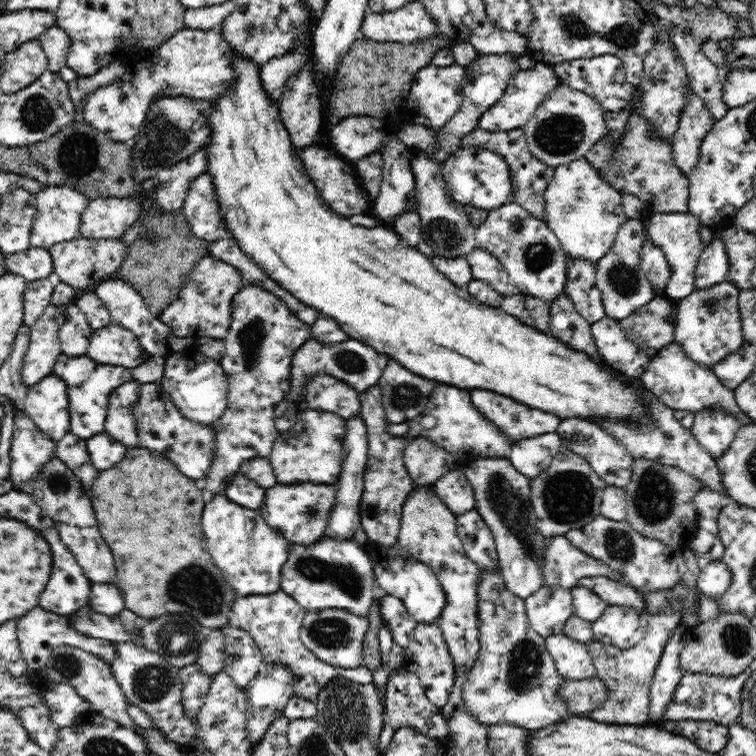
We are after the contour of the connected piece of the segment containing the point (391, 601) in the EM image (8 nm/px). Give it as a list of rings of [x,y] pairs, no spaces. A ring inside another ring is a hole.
[[[386,594],[380,598],[378,606],[382,623],[390,627],[394,643],[406,649],[412,643],[417,620],[398,597]]]

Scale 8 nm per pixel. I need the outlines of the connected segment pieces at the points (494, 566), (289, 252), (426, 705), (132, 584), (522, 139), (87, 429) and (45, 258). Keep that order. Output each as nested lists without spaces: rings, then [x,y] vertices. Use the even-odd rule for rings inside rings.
[[[476,509],[457,516],[457,532],[465,554],[484,572],[499,570],[496,544]]]
[[[232,51],[231,56],[232,67],[234,67],[236,77],[230,83],[230,88],[214,101],[214,110],[212,110],[207,120],[207,124],[211,128],[211,139],[205,147],[208,157],[207,174],[213,180],[215,196],[230,234],[246,253],[246,256],[252,258],[272,280],[275,280],[282,288],[291,292],[303,304],[320,312],[321,316],[332,317],[350,339],[359,340],[371,346],[376,352],[388,355],[390,359],[399,362],[404,368],[418,376],[441,382],[444,385],[458,386],[458,388],[484,388],[484,390],[492,390],[492,392],[498,392],[498,394],[506,394],[506,396],[510,396],[510,398],[514,398],[518,402],[524,402],[524,404],[528,404],[532,408],[556,414],[562,420],[568,417],[580,417],[580,419],[588,419],[588,421],[592,422],[597,422],[598,419],[624,419],[624,421],[636,421],[636,423],[647,421],[647,410],[645,410],[645,406],[641,402],[639,390],[636,390],[629,382],[613,376],[612,370],[598,364],[586,353],[582,354],[582,352],[570,348],[565,342],[552,337],[550,334],[543,333],[535,326],[531,327],[520,322],[515,316],[506,313],[500,307],[488,307],[480,303],[468,292],[468,289],[456,286],[452,281],[448,280],[438,271],[434,263],[430,261],[430,258],[420,253],[417,248],[404,246],[398,233],[392,230],[389,225],[379,224],[373,228],[355,226],[350,223],[349,218],[335,213],[326,204],[326,201],[322,199],[318,189],[316,189],[316,185],[306,173],[299,155],[300,151],[296,151],[292,147],[290,133],[288,133],[286,125],[280,119],[279,106],[269,98],[269,94],[265,92],[262,84],[262,79],[260,79],[261,66],[256,62],[243,60],[242,56],[237,56]]]
[[[405,668],[390,671],[386,682],[385,722],[396,731],[398,728],[411,728],[424,736],[440,740],[449,736],[449,724],[442,709],[430,702],[420,684],[418,676]]]
[[[129,447],[126,456],[110,470],[100,472],[91,484],[92,502],[96,508],[96,518],[100,532],[114,552],[118,568],[118,586],[123,592],[125,610],[134,611],[143,621],[156,618],[168,612],[188,612],[194,616],[207,632],[228,623],[236,591],[226,582],[222,572],[212,562],[204,548],[204,532],[200,526],[204,498],[196,482],[178,472],[174,462],[144,447]]]
[[[478,127],[476,130],[473,130],[470,134],[466,134],[466,136],[462,138],[462,144],[460,144],[460,146],[484,147],[486,149],[492,149],[492,151],[502,155],[510,168],[516,203],[524,207],[526,211],[532,213],[534,217],[544,220],[543,208],[545,206],[543,192],[546,190],[547,184],[554,175],[555,168],[550,167],[548,164],[542,163],[542,160],[535,158],[528,148],[524,131],[521,128],[490,132]]]
[[[62,353],[56,361],[53,374],[64,379],[69,394],[70,432],[83,439],[105,432],[108,399],[115,388],[132,381],[131,369],[122,366],[105,365],[96,362],[87,354],[66,356]]]
[[[29,246],[24,252],[2,255],[8,272],[20,275],[27,281],[47,278],[54,272],[54,259],[47,249]]]

